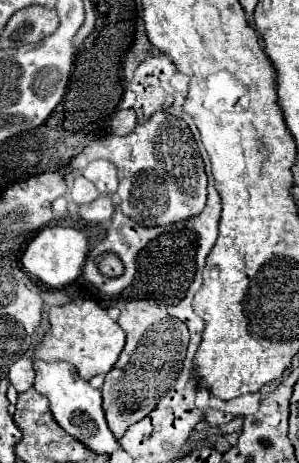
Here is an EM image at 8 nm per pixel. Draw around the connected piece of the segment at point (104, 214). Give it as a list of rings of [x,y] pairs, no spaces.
[[[100,195],[94,203],[78,207],[78,215],[92,223],[104,223],[112,217],[112,213],[114,213],[114,205],[110,195]]]

